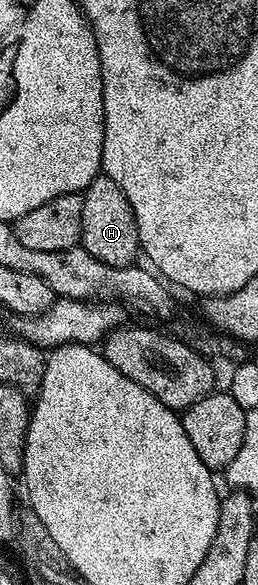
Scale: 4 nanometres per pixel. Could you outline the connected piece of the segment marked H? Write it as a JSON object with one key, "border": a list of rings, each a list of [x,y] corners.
{"border":[[[103,174],[95,176],[90,186],[84,189],[82,202],[82,234],[80,244],[98,262],[106,262],[106,266],[126,268],[137,263],[136,256],[141,255],[138,226],[134,218],[134,210],[122,194],[118,182],[114,182]]]}

